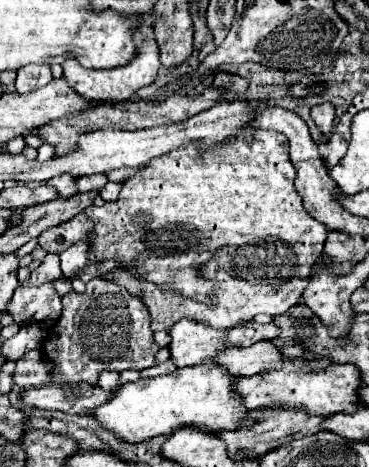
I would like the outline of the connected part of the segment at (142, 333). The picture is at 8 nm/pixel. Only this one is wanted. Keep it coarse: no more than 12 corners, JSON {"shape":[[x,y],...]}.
{"shape":[[106,278],[62,296],[54,384],[156,364],[142,300]]}

